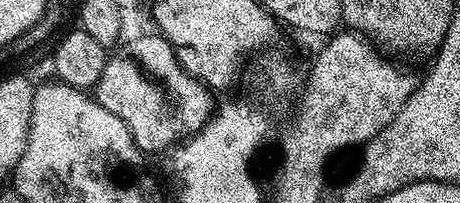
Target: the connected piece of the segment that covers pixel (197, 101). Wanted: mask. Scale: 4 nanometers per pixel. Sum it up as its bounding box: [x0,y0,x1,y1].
[95,33,215,153]

